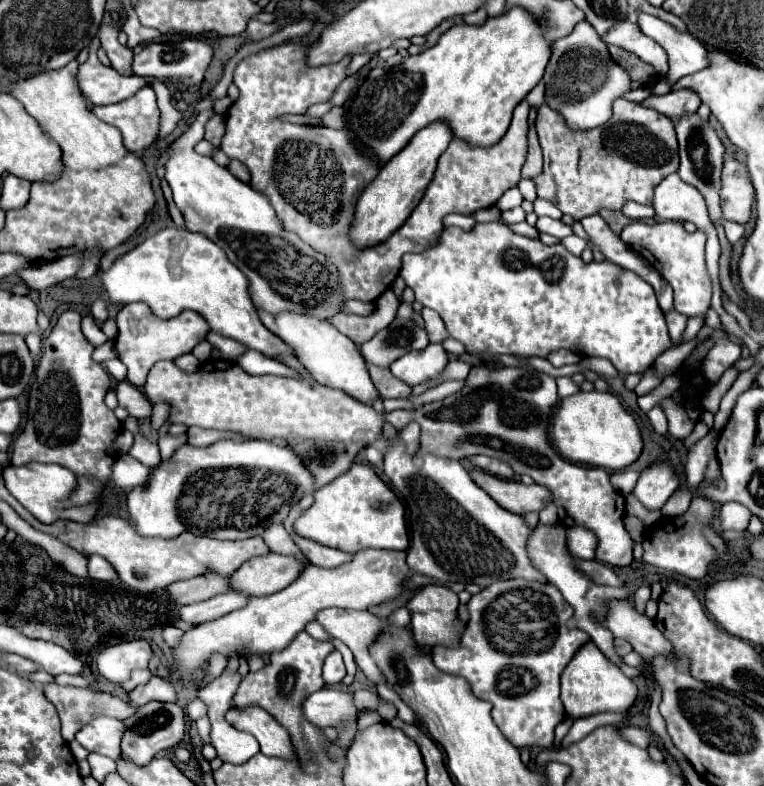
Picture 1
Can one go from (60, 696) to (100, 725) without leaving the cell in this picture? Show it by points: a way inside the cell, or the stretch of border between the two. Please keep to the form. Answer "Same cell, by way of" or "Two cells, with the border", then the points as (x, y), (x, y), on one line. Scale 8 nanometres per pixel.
Two cells, with the border (75, 739), (76, 733), (86, 723), (89, 723), (95, 714), (104, 714), (123, 720)

